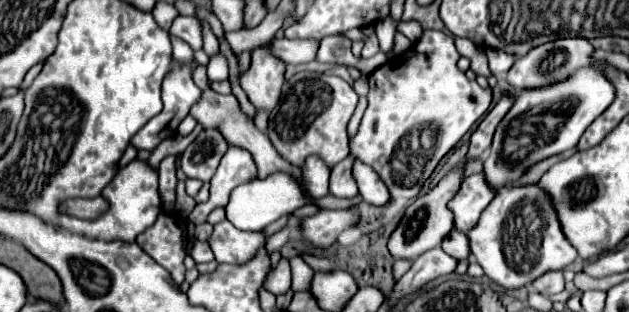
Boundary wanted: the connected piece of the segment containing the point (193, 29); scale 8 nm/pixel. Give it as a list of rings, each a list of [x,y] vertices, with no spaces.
[[[178,16],[170,28],[170,34],[186,40],[192,50],[202,48],[202,26],[200,20],[194,16]]]

